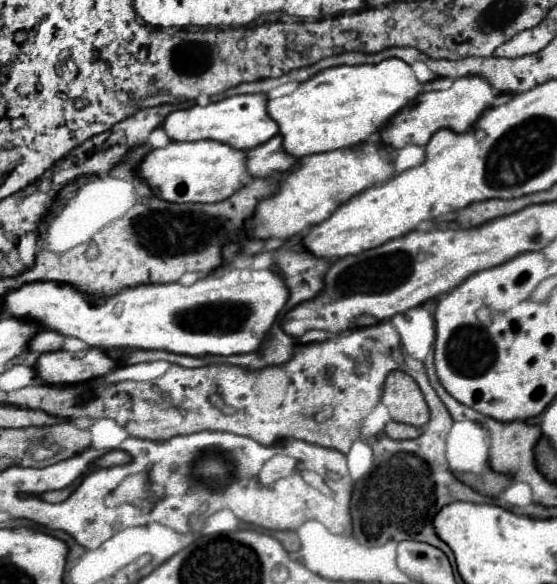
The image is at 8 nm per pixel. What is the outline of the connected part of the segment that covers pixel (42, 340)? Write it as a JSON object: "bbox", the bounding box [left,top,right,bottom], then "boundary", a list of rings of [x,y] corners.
{"bbox":[30,329,64,351],"boundary":[[[42,329],[42,333],[38,333],[38,337],[34,337],[34,345],[30,345],[32,351],[58,351],[62,349],[64,343],[64,335],[60,335],[58,331],[50,331],[50,329]]]}

